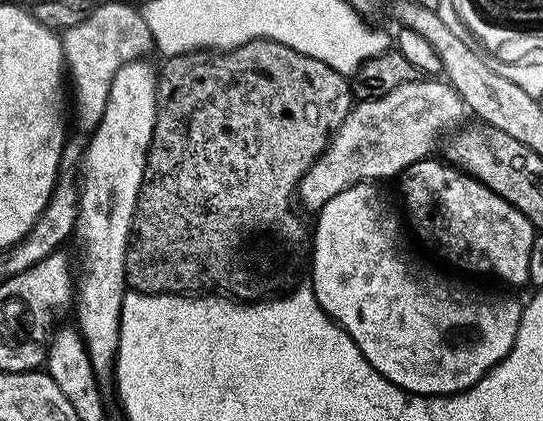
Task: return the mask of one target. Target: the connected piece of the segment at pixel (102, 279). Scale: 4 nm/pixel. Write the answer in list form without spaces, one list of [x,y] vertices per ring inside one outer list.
[[[146,59],[130,61],[112,79],[112,87],[108,91],[108,103],[104,107],[104,115],[100,123],[89,134],[90,142],[87,140],[84,145],[84,156],[80,166],[80,188],[78,190],[78,218],[74,228],[74,237],[78,241],[78,253],[82,256],[82,273],[76,277],[76,310],[78,309],[78,323],[76,329],[82,336],[82,341],[86,345],[88,359],[91,361],[91,367],[98,379],[104,378],[114,367],[114,361],[118,358],[118,339],[120,337],[120,315],[122,314],[122,301],[126,298],[128,286],[126,283],[126,248],[130,246],[130,235],[134,227],[134,209],[138,206],[138,196],[142,190],[142,182],[146,179],[146,156],[152,143],[152,135],[156,127],[158,118],[158,78],[156,76],[155,66],[149,65]]]

